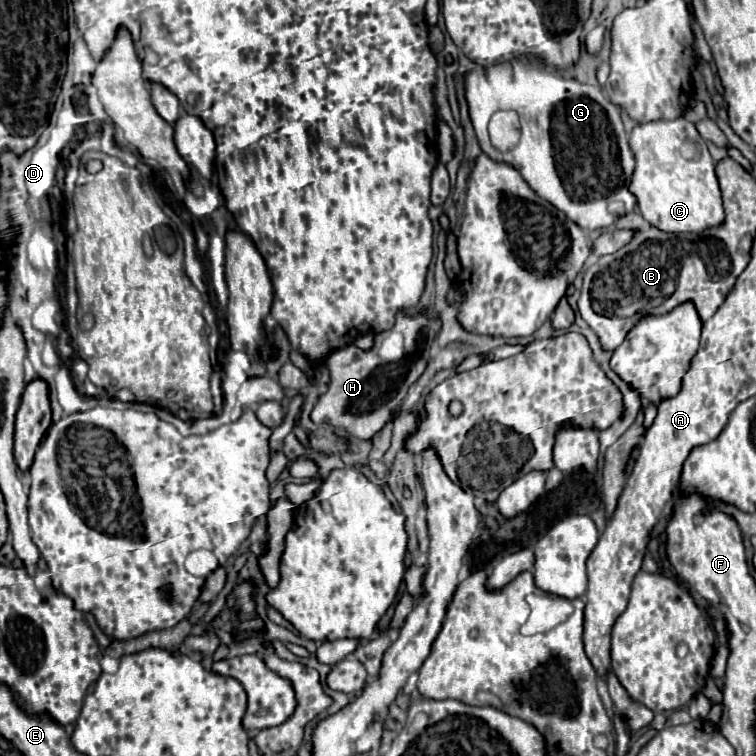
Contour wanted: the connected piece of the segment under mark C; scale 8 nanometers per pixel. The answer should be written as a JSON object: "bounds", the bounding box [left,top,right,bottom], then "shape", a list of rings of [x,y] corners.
{"bounds":[629,118,723,232],"shape":[[[685,118],[637,124],[631,130],[629,146],[635,156],[629,192],[637,198],[641,216],[651,226],[663,232],[703,232],[723,222],[715,162],[695,124]]]}

